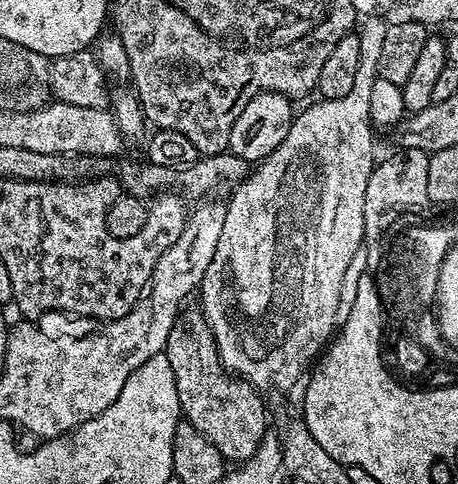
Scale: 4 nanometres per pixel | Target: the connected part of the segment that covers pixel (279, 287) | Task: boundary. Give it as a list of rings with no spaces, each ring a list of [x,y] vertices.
[[[368,53],[359,56],[359,68],[355,72],[355,85],[347,96],[339,96],[339,100],[317,100],[314,106],[306,108],[302,114],[298,113],[290,124],[290,130],[282,143],[242,180],[236,190],[228,195],[225,202],[225,217],[223,233],[219,235],[219,248],[215,248],[215,256],[211,256],[211,264],[207,264],[207,272],[203,272],[203,280],[199,287],[201,315],[207,320],[211,332],[215,336],[217,355],[230,374],[250,382],[259,392],[265,390],[280,390],[286,392],[300,376],[310,369],[311,363],[328,347],[338,325],[336,309],[339,308],[340,289],[343,287],[343,276],[347,266],[357,249],[363,246],[365,229],[363,228],[363,199],[367,197],[367,180],[371,180],[371,172],[375,165],[373,158],[374,127],[369,120],[369,101],[371,87],[378,77],[379,60]]]

